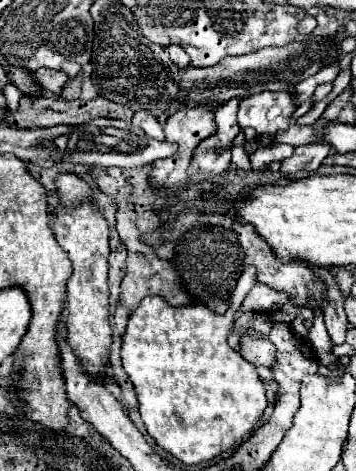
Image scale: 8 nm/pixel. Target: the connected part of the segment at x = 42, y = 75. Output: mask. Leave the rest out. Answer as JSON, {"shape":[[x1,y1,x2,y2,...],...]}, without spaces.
{"shape":[[41,68,33,76,35,76,37,84,45,90,63,90,63,86,69,82,69,76,65,76,65,72,57,72,57,70]]}

